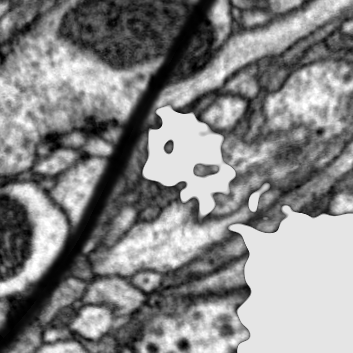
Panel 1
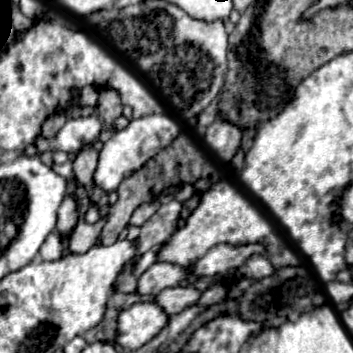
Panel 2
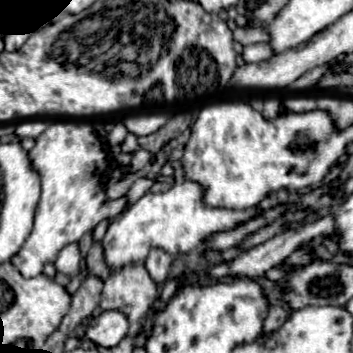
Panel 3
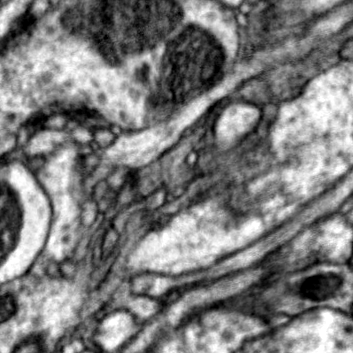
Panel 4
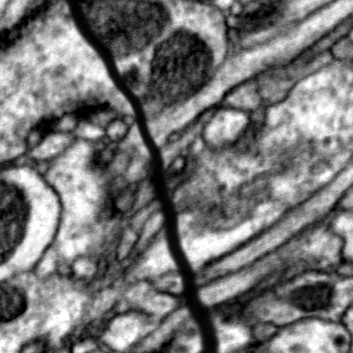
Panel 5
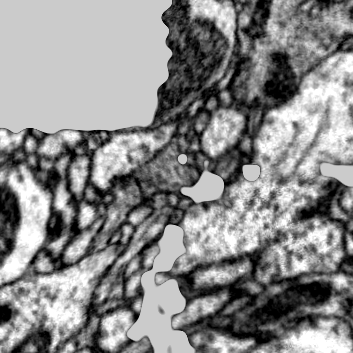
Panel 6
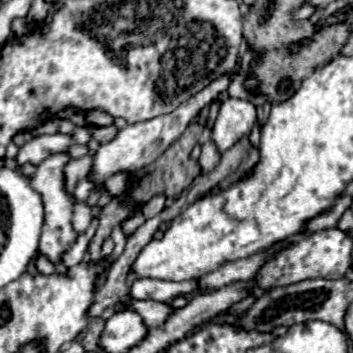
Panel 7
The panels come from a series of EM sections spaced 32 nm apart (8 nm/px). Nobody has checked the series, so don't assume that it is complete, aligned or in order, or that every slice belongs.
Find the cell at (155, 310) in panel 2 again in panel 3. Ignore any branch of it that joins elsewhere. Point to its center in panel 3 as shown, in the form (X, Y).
(109, 330)

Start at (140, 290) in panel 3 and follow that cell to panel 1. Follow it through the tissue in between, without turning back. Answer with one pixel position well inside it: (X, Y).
(116, 292)

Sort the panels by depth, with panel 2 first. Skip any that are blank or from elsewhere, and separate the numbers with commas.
2, 6, 7, 4, 5, 1, 3

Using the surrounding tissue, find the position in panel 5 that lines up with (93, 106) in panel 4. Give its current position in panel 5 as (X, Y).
(105, 99)

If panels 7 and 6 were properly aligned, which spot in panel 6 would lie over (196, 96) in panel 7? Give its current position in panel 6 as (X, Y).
(184, 107)

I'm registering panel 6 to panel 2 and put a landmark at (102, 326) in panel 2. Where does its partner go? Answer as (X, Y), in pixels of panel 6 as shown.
(89, 330)

